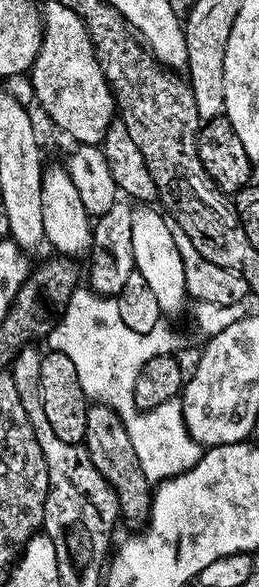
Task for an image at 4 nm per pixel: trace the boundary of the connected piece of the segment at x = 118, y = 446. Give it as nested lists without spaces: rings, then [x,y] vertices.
[[[98,403],[88,404],[85,415],[85,435],[82,446],[87,450],[89,459],[93,459],[93,467],[101,471],[105,483],[113,487],[119,500],[119,515],[131,525],[142,526],[151,516],[152,482],[147,480],[145,471],[141,471],[141,462],[137,459],[137,451],[133,451],[133,439],[129,439],[127,422],[113,407]]]

